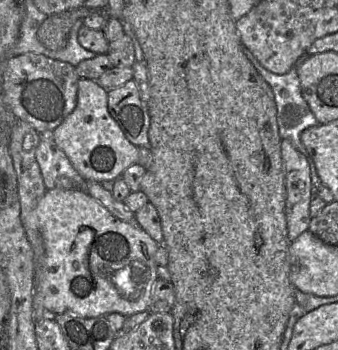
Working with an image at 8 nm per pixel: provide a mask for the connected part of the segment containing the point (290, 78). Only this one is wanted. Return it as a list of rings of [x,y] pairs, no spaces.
[[[244,47],[244,53],[248,60],[252,63],[255,69],[259,72],[259,74],[264,78],[264,80],[271,87],[274,100],[277,108],[277,124],[279,129],[279,134],[282,139],[289,140],[292,145],[304,155],[306,158],[308,165],[314,165],[311,157],[309,156],[306,148],[301,142],[300,135],[303,130],[306,128],[316,126],[319,122],[314,116],[313,112],[309,108],[309,105],[305,101],[301,91],[300,80],[298,76],[298,68],[302,65],[303,62],[311,55],[308,52],[301,55],[295,64],[291,67],[291,69],[285,74],[275,74],[266,68],[264,68],[259,61],[254,57],[254,55]]]

